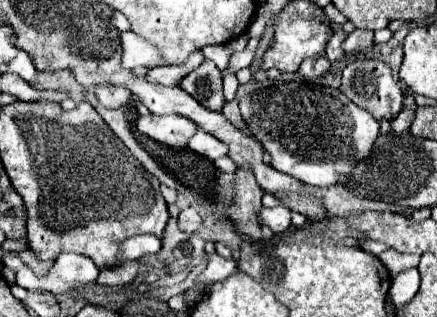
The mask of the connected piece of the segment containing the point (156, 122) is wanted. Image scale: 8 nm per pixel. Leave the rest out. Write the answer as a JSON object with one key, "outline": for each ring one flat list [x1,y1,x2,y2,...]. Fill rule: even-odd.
{"outline":[[141,115,137,119,137,129,163,143,163,145,169,145,173,149,183,149,187,147,187,141,195,135,197,131,197,125,187,119,187,117,181,117,181,115]]}

